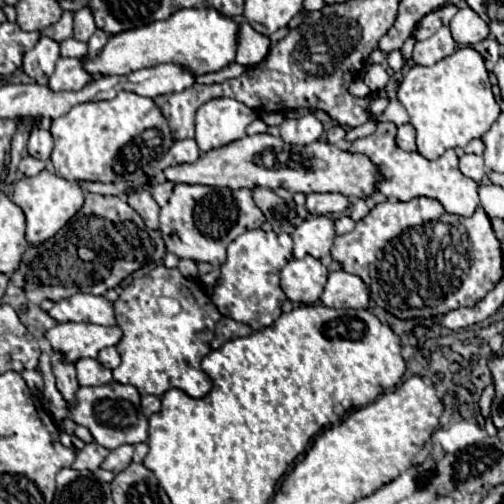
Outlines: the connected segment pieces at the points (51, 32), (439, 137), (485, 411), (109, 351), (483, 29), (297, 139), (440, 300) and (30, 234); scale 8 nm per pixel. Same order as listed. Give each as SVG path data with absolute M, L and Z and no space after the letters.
M63 11L63 17L57 23L49 25L47 29L43 29L41 33L47 35L47 37L51 37L51 39L55 39L55 41L59 41L59 43L63 39L71 37L73 35L73 13L71 11Z
M461 47L431 67L409 67L403 73L397 99L407 109L411 125L417 131L417 151L427 159L441 157L447 149L465 147L471 139L489 131L501 113L491 93L483 57L473 47Z
M491 383L488 387L484 389L482 392L482 395L479 400L479 411L482 414L482 416L487 419L490 414L490 408L491 408L491 403L493 401L494 397L494 385Z
M105 347L105 349L101 349L99 355L97 355L97 361L103 363L107 369L115 369L115 367L121 363L119 353L117 353L115 347Z
M461 7L451 19L451 35L461 45L475 45L487 39L489 27L471 7Z
M305 113L303 117L297 119L283 119L279 125L281 139L291 145L309 145L323 135L323 125L313 113Z
M415 197L411 201L383 201L375 205L369 215L357 221L355 229L345 235L337 235L333 259L343 271L359 275L371 289L371 299L399 319L435 317L461 307L473 307L503 279L503 255L501 245L491 229L487 213L477 207L471 217L445 213L443 205L429 197Z
M43 169L35 177L23 177L15 181L13 193L11 193L13 203L17 203L25 217L27 217L27 241L31 245L39 245L39 241L45 241L47 237L53 237L83 205L83 189L79 187L77 181L67 181L47 169Z

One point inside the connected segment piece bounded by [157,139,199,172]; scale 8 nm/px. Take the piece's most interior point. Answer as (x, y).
(186, 151)

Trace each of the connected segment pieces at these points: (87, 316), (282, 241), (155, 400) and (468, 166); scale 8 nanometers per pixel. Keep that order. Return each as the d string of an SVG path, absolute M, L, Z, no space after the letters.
M77 293L69 299L55 303L49 315L57 323L85 321L85 323L95 323L95 325L115 325L113 305L105 297L97 297L91 293Z
M253 229L239 235L227 247L227 261L221 265L221 283L213 289L213 303L219 313L235 321L247 323L255 331L265 329L281 315L281 305L287 299L279 285L283 265L293 257L293 241L287 233Z
M143 395L141 397L141 409L145 417L151 417L153 413L157 413L161 409L161 399L157 395Z
M461 155L459 157L459 171L473 179L475 183L481 183L483 175L485 175L485 165L483 165L483 157L481 155Z

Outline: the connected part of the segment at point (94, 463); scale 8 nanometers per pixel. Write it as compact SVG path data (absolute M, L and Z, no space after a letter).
M89 443L81 451L77 451L77 457L75 457L71 467L77 471L83 471L83 469L95 471L95 469L99 469L99 465L107 457L107 453L109 453L109 449L101 447L99 443Z

